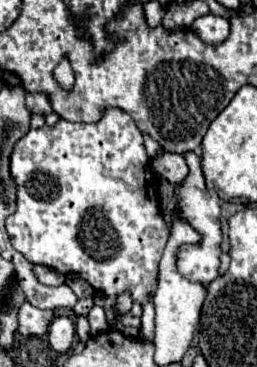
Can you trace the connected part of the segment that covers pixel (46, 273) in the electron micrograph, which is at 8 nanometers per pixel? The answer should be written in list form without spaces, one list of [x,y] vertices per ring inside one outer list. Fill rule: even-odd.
[[[33,266],[33,270],[38,280],[47,286],[61,286],[65,282],[63,274],[57,274],[47,266]]]

